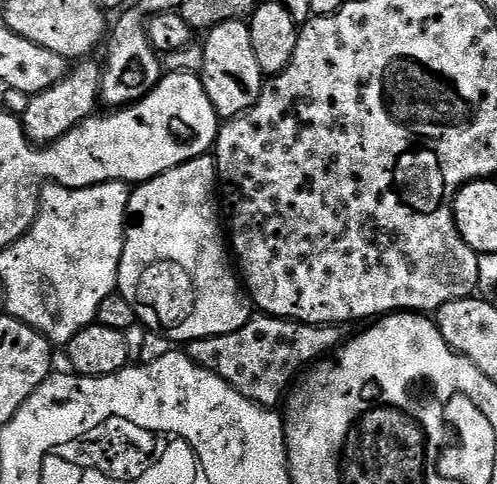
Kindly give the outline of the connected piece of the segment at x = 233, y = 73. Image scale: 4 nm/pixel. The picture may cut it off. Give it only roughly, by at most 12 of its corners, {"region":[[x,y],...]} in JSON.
{"region":[[244,20],[202,40],[202,79],[220,118],[255,106],[266,77]]}

